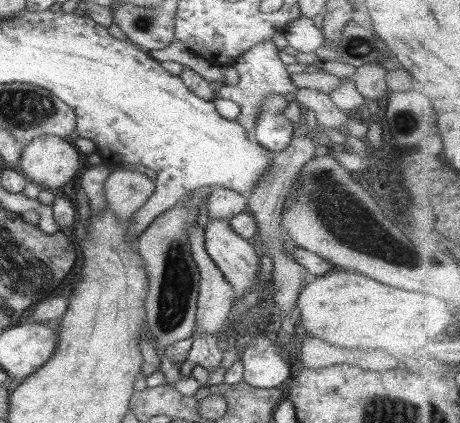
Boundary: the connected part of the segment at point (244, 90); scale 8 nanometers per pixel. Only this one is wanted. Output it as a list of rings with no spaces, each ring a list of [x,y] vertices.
[[[269,40],[252,46],[249,50],[243,52],[241,56],[238,56],[237,59],[233,60],[233,66],[239,75],[238,83],[236,85],[224,84],[216,87],[215,90],[213,88],[217,97],[237,104],[239,116],[236,117],[236,122],[244,128],[246,135],[250,135],[253,128],[255,128],[261,103],[266,96],[270,94],[285,94],[292,97],[298,89],[291,82],[291,73],[288,72],[286,65],[277,57],[278,50]]]

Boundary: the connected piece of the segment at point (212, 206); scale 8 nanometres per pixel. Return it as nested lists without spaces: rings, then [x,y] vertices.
[[[221,187],[212,188],[206,202],[208,220],[229,220],[241,214],[248,202],[247,196],[238,192]]]

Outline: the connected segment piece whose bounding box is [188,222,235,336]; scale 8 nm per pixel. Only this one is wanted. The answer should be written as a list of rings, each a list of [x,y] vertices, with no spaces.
[[[194,222],[188,228],[188,239],[190,242],[190,251],[192,259],[197,265],[200,283],[198,286],[198,297],[196,298],[196,316],[195,316],[195,329],[201,329],[207,335],[217,336],[219,332],[226,328],[227,318],[231,307],[235,303],[232,298],[231,285],[221,276],[221,272],[216,268],[210,256],[204,251],[204,232]]]

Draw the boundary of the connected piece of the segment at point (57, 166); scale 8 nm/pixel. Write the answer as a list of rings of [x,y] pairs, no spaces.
[[[51,134],[38,136],[24,145],[16,169],[42,188],[61,188],[79,168],[79,154],[71,141]]]

